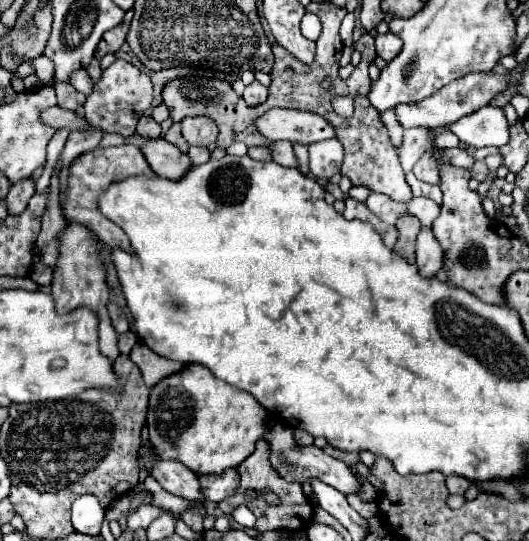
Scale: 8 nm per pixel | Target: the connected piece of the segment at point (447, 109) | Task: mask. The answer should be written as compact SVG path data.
M495 65L489 73L469 73L445 87L441 87L437 93L433 93L431 97L419 101L419 103L405 103L405 105L397 105L395 113L397 113L397 121L403 127L439 127L445 123L455 123L457 119L461 119L463 115L469 115L473 111L477 111L479 107L487 105L499 91L507 89L509 85L509 77L507 77L507 69L501 65Z

